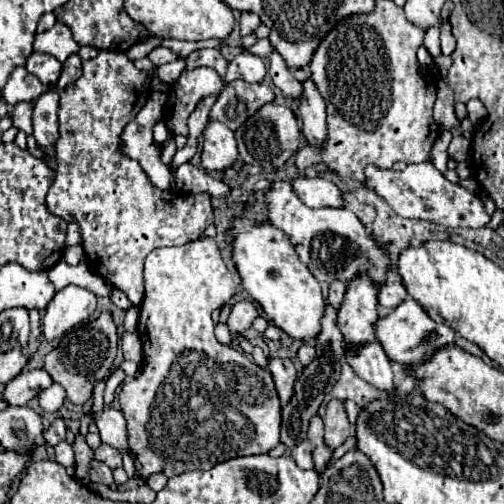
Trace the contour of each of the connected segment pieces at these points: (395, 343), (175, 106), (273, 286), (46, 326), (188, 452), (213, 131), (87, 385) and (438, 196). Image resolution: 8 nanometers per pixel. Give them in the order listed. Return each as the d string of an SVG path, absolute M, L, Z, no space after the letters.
M407 297L399 307L393 309L393 313L375 323L375 335L391 361L411 365L425 361L431 353L435 353L435 349L453 343L455 331L445 323L435 323L413 297Z
M199 67L193 71L183 71L181 77L171 85L171 97L163 109L163 121L173 135L185 135L187 117L193 113L195 105L211 95L221 93L223 81L221 77L207 67Z
M237 219L231 235L235 237L233 261L241 275L243 287L253 297L253 301L261 305L267 319L283 329L291 339L315 339L321 331L325 299L317 279L311 275L307 265L299 261L289 237L271 223L259 225L249 219Z
M67 285L65 289L57 291L45 309L41 331L43 339L45 341L59 339L65 331L85 321L95 311L95 307L97 307L95 295L83 287Z
M199 237L179 247L157 247L145 259L145 297L139 307L143 339L143 373L123 383L119 403L129 431L129 447L139 477L165 473L175 477L191 469L211 469L219 461L269 453L279 445L281 403L271 373L243 351L221 345L213 333L211 313L235 293L235 281L221 259L213 237Z
M209 121L203 131L201 167L205 171L227 171L235 161L237 145L233 131L219 121Z
M103 311L97 319L87 321L81 327L75 327L63 335L61 343L45 357L45 369L51 373L55 383L61 383L65 387L67 397L73 403L83 405L85 401L91 399L97 369L99 369L99 379L107 377L109 367L113 367L115 353L117 353L117 325L111 313Z
M423 161L417 165L407 165L403 171L381 169L375 165L365 167L365 187L373 189L379 197L383 197L397 215L407 219L427 219L443 227L485 227L489 223L489 215L485 213L483 201L471 191L463 189L457 183L447 181L431 161Z

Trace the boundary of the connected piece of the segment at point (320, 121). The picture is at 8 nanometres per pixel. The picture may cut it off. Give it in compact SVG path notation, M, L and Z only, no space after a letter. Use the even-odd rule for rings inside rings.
M311 79L303 81L303 95L301 95L301 119L303 119L303 135L307 143L321 145L327 139L327 121L325 121L325 99L317 91Z

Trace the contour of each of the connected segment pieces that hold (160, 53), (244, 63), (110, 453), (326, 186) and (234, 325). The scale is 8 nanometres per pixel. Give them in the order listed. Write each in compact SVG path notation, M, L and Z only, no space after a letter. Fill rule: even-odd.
M157 47L157 49L153 49L151 53L149 53L149 59L157 65L157 67L161 67L163 63L169 63L169 61L175 61L179 55L177 53L173 53L171 49L165 49L165 47Z
M241 53L237 55L229 67L227 67L227 75L225 81L235 81L235 79L243 79L249 83L259 83L267 73L265 61L253 53Z
M101 443L99 447L94 451L94 458L101 463L107 463L109 469L114 470L117 467L121 467L121 451L107 445L107 443Z
M297 177L293 191L307 207L345 207L343 191L323 177Z
M239 301L233 305L233 311L227 319L227 325L231 329L231 333L235 335L237 331L245 331L253 325L253 321L257 319L259 311L257 311L257 305L253 301Z

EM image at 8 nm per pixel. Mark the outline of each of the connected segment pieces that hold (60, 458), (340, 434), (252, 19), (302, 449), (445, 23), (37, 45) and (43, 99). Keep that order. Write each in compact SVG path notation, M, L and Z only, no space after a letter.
M61 441L61 443L55 447L55 461L61 463L63 467L73 467L73 465L75 465L73 447L71 447L67 441Z
M329 401L323 421L325 421L325 445L329 449L337 449L353 433L353 427L347 419L341 401Z
M241 13L241 19L239 19L239 29L241 29L241 35L249 35L253 33L255 29L259 27L259 15L257 13Z
M305 439L301 441L293 451L291 451L291 457L295 459L295 463L301 467L301 469L311 469L313 467L313 459L311 459L311 443Z
M443 19L441 21L441 51L443 55L451 55L455 49L455 37L451 33L451 25L449 25L449 19Z
M55 23L51 29L35 35L33 49L49 53L49 55L57 57L59 61L65 61L69 55L73 55L73 53L79 51L79 45L71 37L71 31L67 29L67 25Z
M45 91L35 101L35 109L33 109L35 133L33 135L35 135L39 147L53 147L59 139L57 109L59 109L59 93L57 91Z

